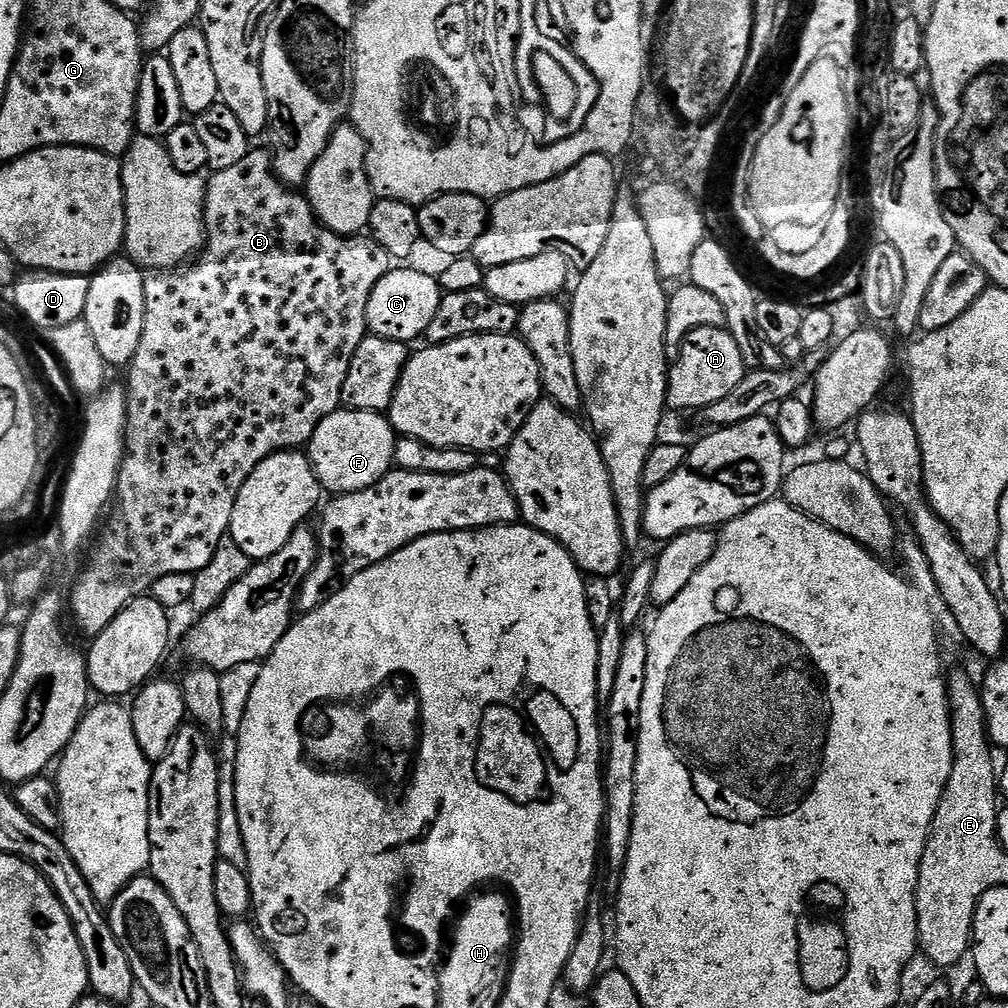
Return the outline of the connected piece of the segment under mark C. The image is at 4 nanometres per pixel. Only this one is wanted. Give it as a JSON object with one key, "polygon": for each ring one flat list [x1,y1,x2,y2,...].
{"polygon":[[405,266,393,267,374,286,368,303,368,331,387,340,420,340,438,311,442,289,439,279,418,274]]}

